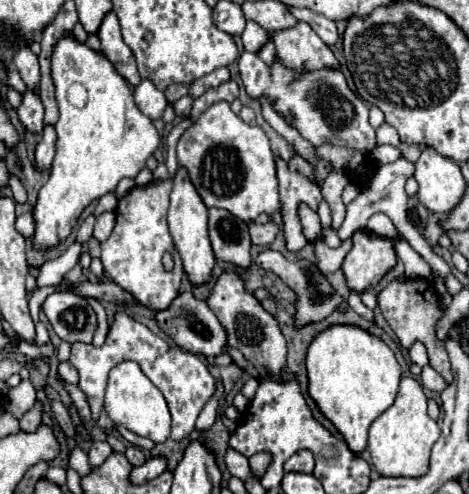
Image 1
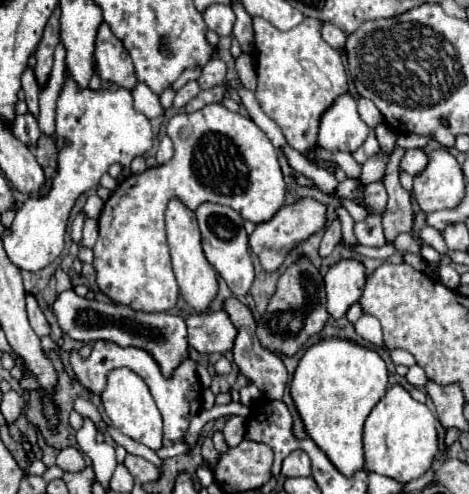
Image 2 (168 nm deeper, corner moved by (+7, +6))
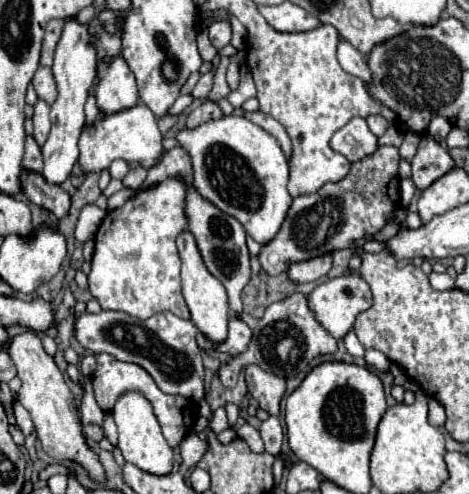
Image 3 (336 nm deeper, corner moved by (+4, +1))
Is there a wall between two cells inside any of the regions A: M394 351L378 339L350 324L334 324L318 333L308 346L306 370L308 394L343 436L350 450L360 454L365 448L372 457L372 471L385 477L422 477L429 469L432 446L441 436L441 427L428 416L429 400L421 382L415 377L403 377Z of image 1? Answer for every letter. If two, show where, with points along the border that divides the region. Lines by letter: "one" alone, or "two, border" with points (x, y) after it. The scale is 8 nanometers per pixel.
A: two, border (401, 377), (395, 399), (368, 428), (367, 447)

